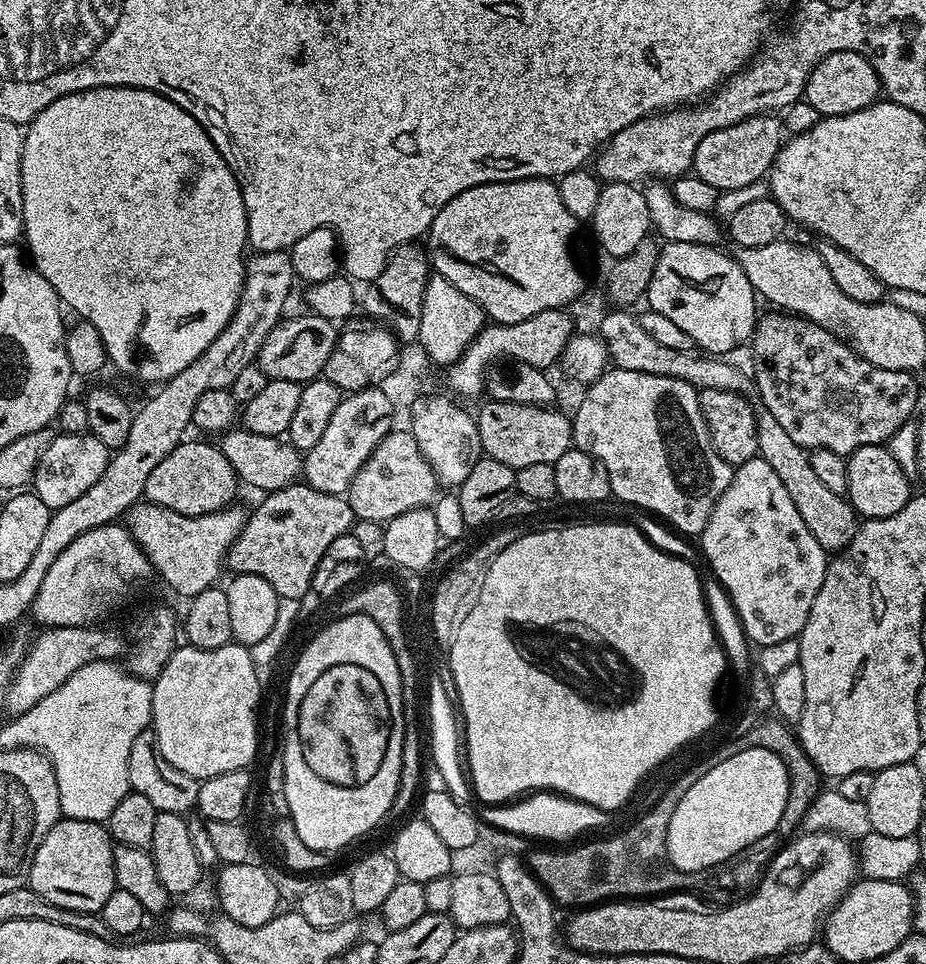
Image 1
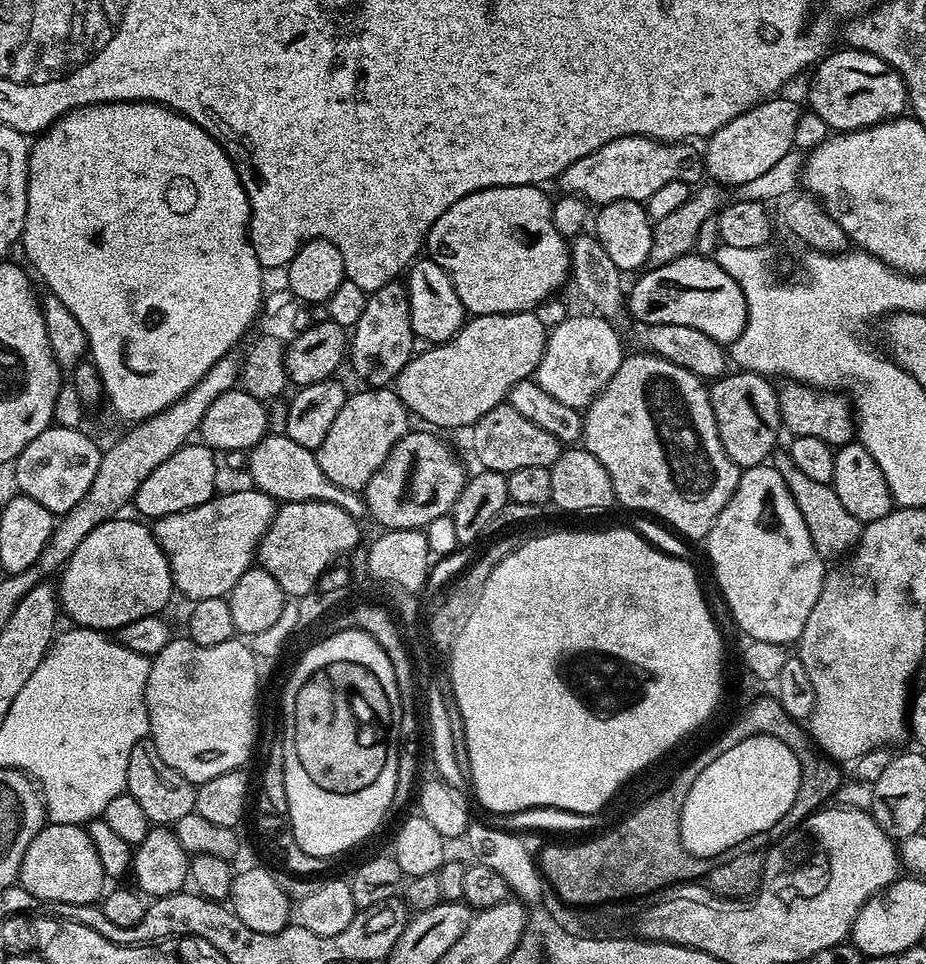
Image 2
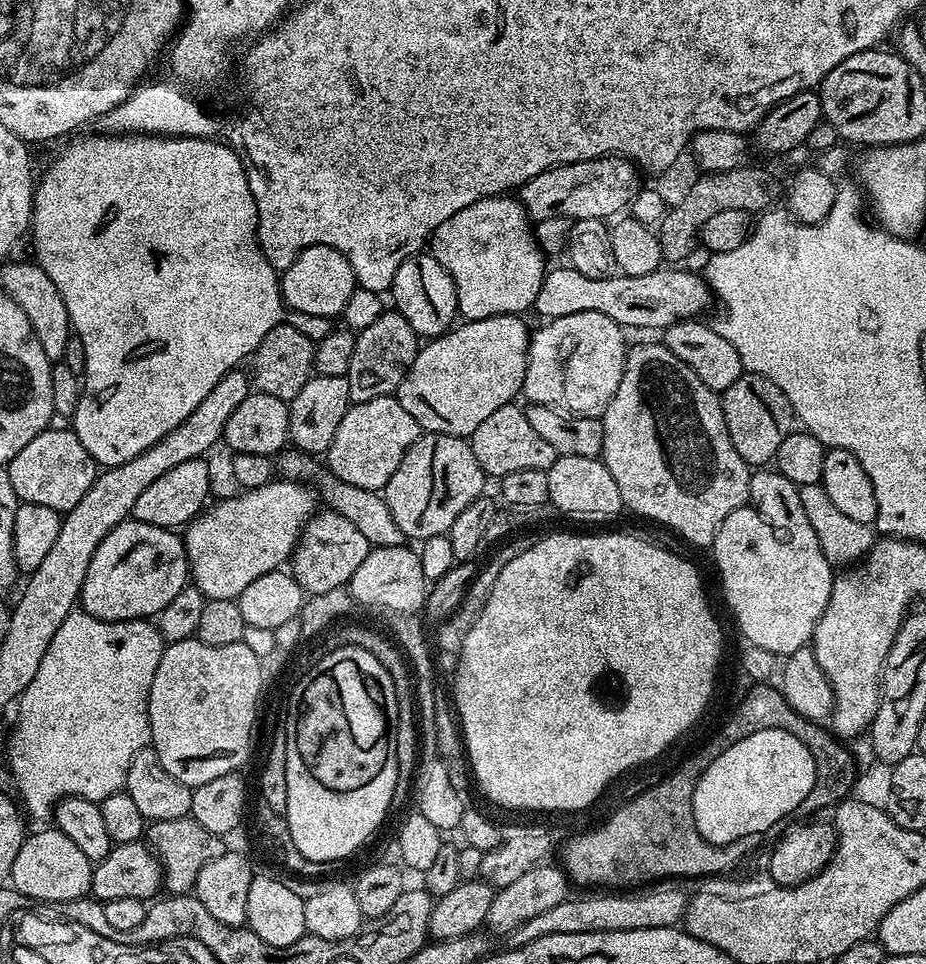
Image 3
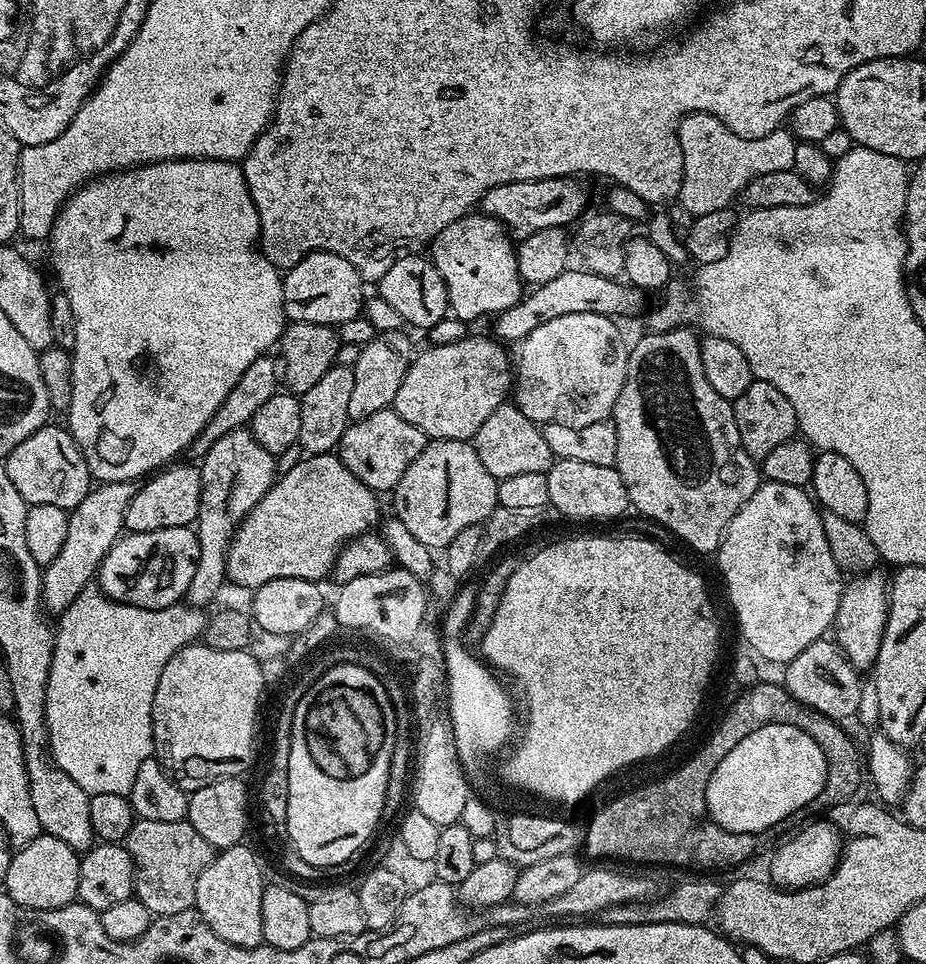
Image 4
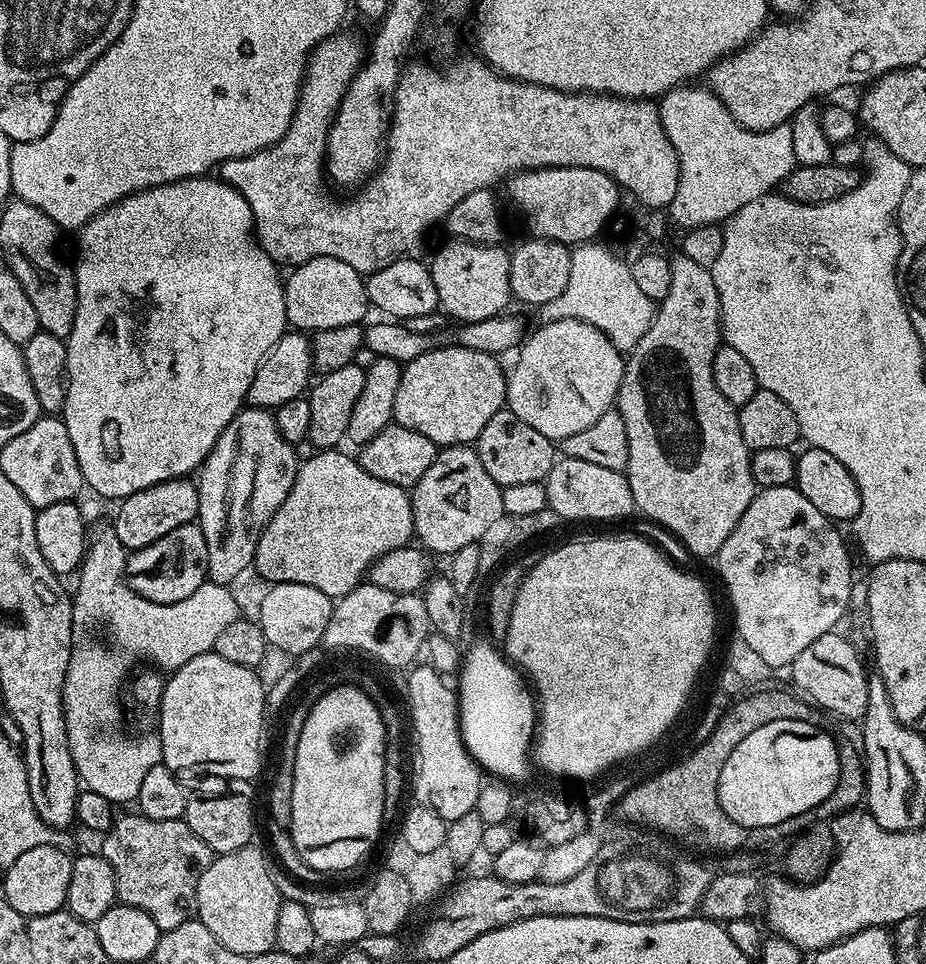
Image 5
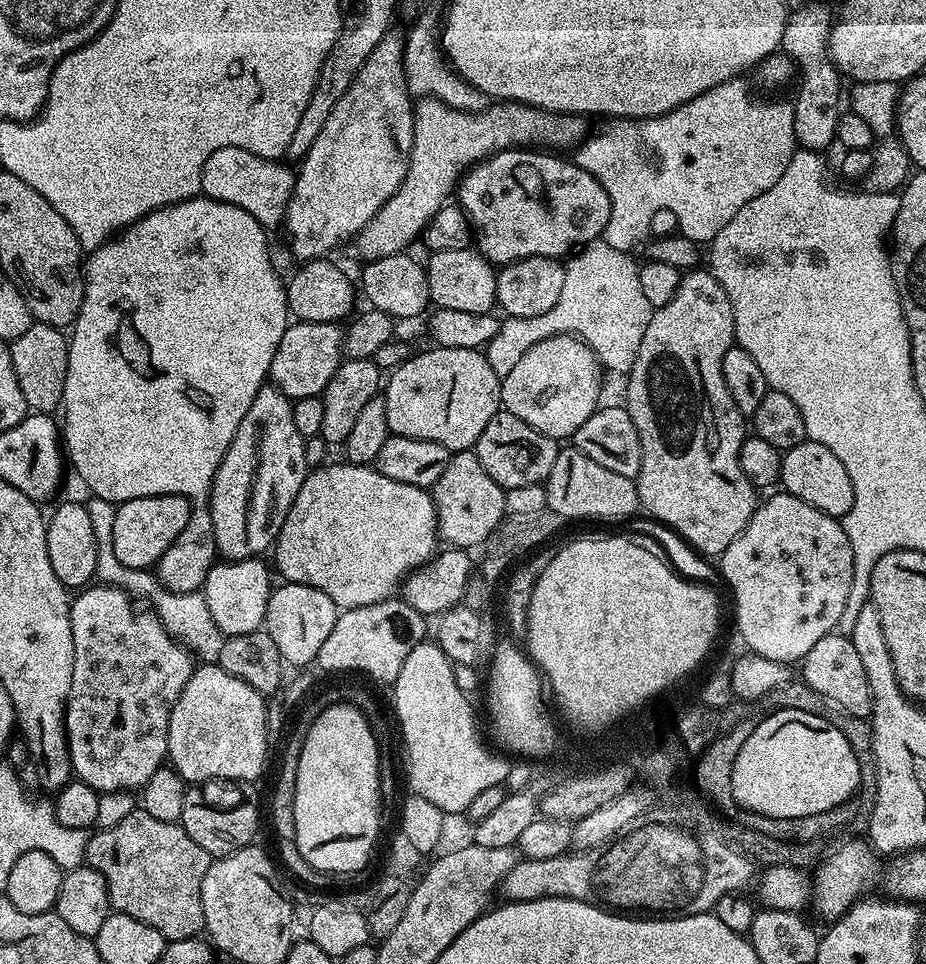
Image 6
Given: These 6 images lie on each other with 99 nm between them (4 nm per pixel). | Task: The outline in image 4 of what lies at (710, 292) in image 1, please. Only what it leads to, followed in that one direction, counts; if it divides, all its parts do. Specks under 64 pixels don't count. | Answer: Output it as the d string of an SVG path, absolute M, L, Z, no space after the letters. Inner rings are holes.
M576 266L569 267L568 271L558 274L558 278L554 278L551 282L535 285L529 292L532 292L529 296L528 293L521 295L520 301L510 306L510 310L499 313L495 317L495 339L505 345L512 346L512 343L515 345L517 342L524 341L532 330L545 325L550 319L561 318L563 315L593 312L619 318L618 316L632 316L635 312L645 311L644 297L646 296L641 289L635 288L623 279L599 276Z

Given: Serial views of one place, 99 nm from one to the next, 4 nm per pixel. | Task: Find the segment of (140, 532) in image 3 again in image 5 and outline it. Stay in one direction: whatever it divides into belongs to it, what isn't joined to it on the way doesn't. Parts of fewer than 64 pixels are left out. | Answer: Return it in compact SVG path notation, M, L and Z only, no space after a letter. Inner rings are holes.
M199 523L183 524L150 546L135 549L125 568L128 583L140 597L160 605L172 605L190 597L207 581L209 550Z

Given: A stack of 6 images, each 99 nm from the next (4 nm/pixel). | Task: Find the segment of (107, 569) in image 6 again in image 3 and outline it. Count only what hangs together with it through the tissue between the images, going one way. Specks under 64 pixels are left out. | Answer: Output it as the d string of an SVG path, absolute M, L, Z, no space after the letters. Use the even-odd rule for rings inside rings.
M74 610L58 626L54 634L54 639L50 641L50 646L46 654L42 654L42 662L38 662L38 674L26 686L26 690L18 698L20 709L16 712L16 729L12 732L12 737L8 740L8 761L6 767L10 773L11 779L16 779L16 784L20 787L19 799L24 799L23 807L28 807L27 815L33 816L40 822L48 822L53 819L54 809L57 803L66 796L81 796L87 800L102 801L110 794L121 791L126 782L126 774L130 770L130 762L138 750L149 747L152 727L148 721L148 695L150 686L154 682L154 670L158 670L158 662L162 658L166 641L160 637L160 631L157 630L155 623L151 619L142 620L124 620L124 621L106 621L102 618L94 618L89 612L83 610Z

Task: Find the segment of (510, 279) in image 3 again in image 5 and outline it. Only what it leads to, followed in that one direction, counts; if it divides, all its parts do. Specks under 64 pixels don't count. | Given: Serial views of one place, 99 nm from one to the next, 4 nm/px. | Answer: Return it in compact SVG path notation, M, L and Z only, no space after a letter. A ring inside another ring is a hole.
M455 238L447 241L430 260L434 290L438 290L438 302L445 317L453 316L460 324L482 322L505 311L508 300L513 299L510 290L510 255L495 244L471 244Z

